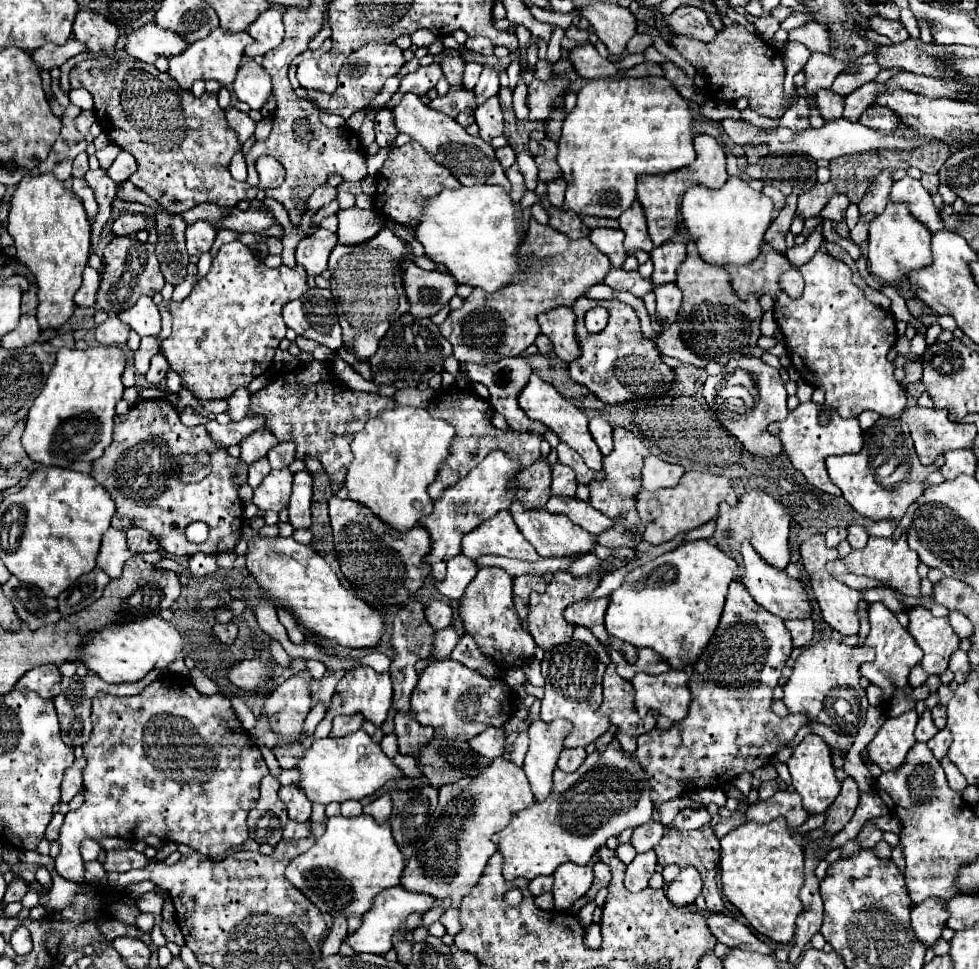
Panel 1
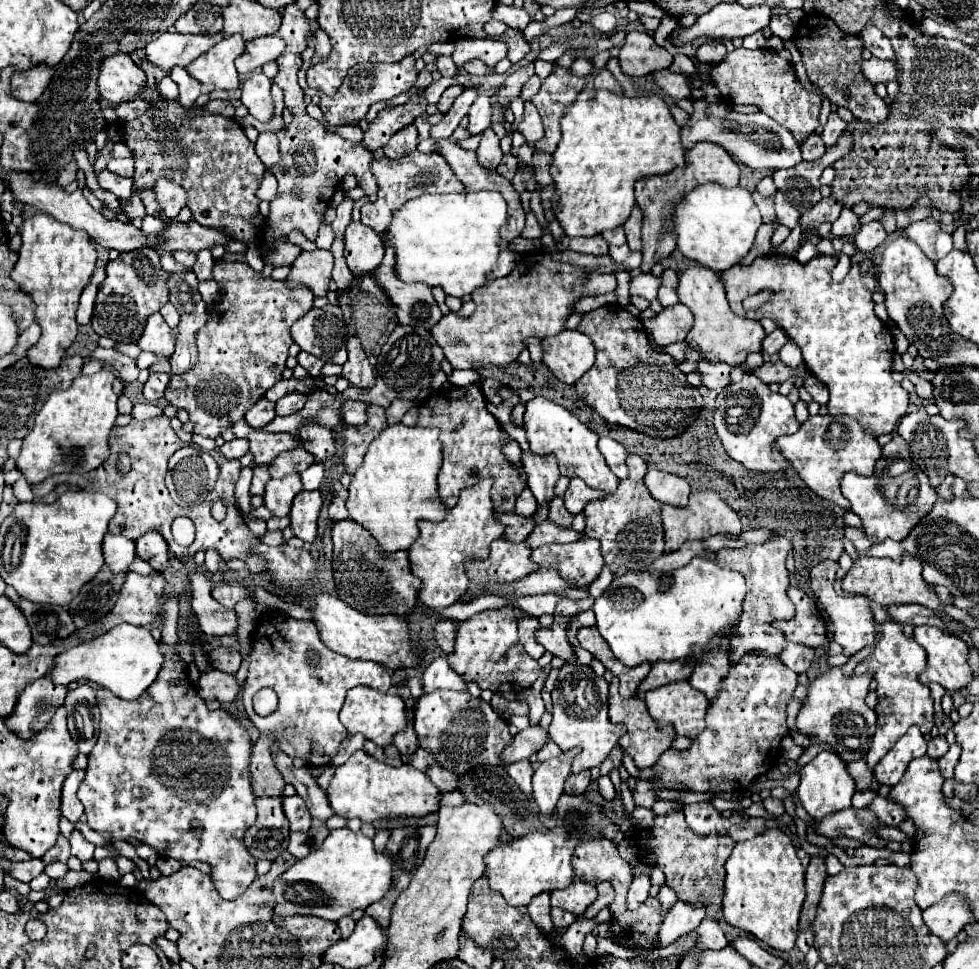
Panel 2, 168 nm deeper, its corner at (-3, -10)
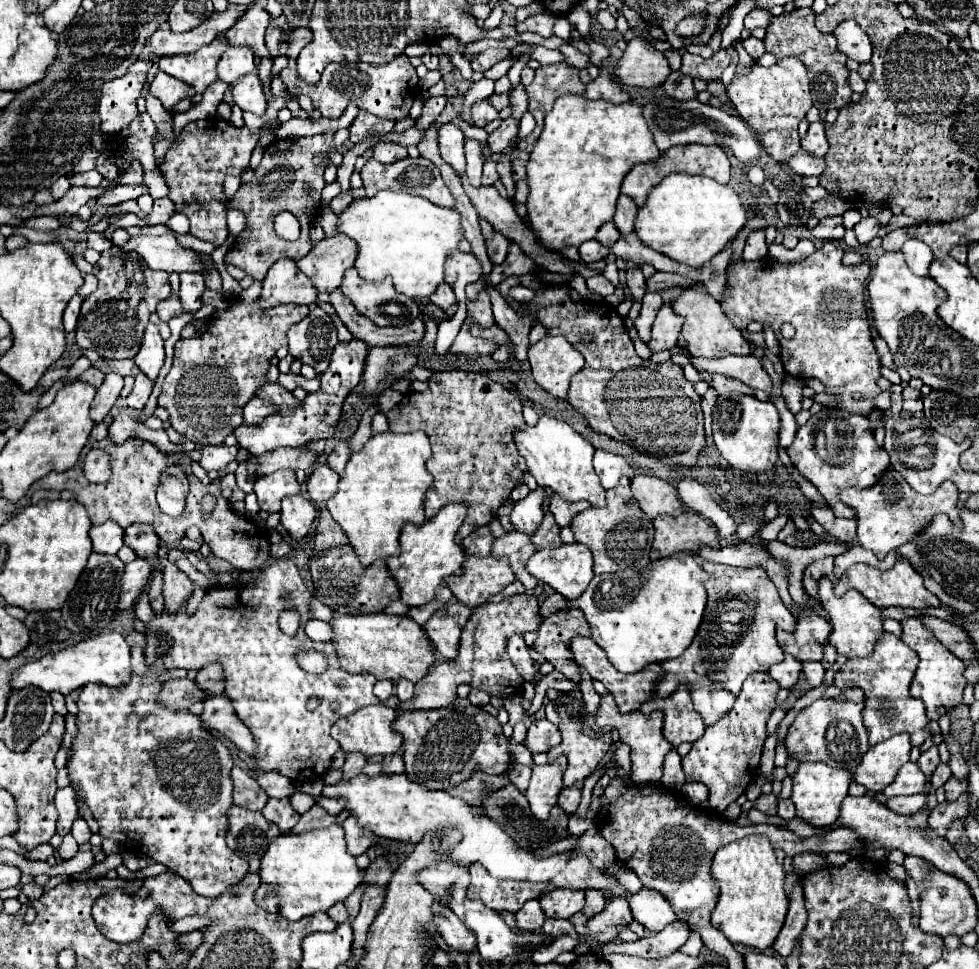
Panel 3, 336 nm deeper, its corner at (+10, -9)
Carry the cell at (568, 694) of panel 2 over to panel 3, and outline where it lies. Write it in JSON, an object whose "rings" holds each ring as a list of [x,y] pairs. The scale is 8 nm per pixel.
{"rings":[[[562,692],[562,698],[560,702],[556,702],[556,710],[558,714],[562,716],[562,724],[560,724],[560,732],[562,732],[562,744],[560,746],[554,746],[552,750],[548,750],[548,762],[554,762],[558,756],[566,756],[568,758],[568,768],[564,772],[564,784],[566,786],[572,786],[584,778],[588,778],[602,762],[602,758],[606,756],[606,752],[610,750],[612,746],[612,740],[610,740],[610,734],[604,734],[600,738],[590,738],[586,734],[582,734],[580,726],[586,724],[584,720],[584,712],[582,712],[582,706],[574,700],[570,700],[568,694]]]}

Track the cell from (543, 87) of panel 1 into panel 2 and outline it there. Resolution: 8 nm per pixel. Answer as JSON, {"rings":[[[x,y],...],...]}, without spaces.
{"rings":[[[525,101],[525,115],[523,115],[523,121],[517,125],[517,129],[531,143],[535,143],[543,137],[543,121],[541,121],[541,115],[539,115],[537,107],[533,107],[531,101]]]}

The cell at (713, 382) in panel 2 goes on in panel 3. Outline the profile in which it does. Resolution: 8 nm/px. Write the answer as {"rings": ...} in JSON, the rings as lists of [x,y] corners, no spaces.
{"rings":[[[714,374],[714,376],[712,376],[712,388],[718,390],[720,394],[726,394],[726,392],[740,392],[740,394],[754,396],[754,390],[752,390],[750,386],[746,386],[744,382],[736,380],[736,378],[722,376],[722,374]]]}

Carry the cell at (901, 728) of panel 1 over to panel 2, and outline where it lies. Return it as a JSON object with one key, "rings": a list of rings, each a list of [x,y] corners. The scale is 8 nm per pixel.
{"rings":[[[911,727],[875,765],[873,775],[881,785],[895,785],[901,781],[907,765],[915,757],[923,757],[927,751],[927,739],[921,735],[919,727]]]}

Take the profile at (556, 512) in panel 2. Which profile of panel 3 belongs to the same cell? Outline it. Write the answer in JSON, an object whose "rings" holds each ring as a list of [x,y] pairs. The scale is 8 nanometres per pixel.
{"rings":[[[550,512],[544,514],[544,522],[540,524],[540,528],[536,530],[536,534],[532,536],[532,542],[536,542],[538,550],[544,550],[544,548],[556,548],[560,546],[560,528],[556,526],[554,518]]]}

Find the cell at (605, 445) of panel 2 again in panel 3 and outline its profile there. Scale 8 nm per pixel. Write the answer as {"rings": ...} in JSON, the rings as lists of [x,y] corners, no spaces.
{"rings":[[[596,450],[594,470],[600,476],[600,482],[602,482],[604,490],[610,490],[612,486],[616,486],[616,482],[622,476],[626,476],[630,480],[636,476],[636,472],[628,466],[628,462],[622,456],[610,454],[610,452],[604,452],[604,450]]]}

